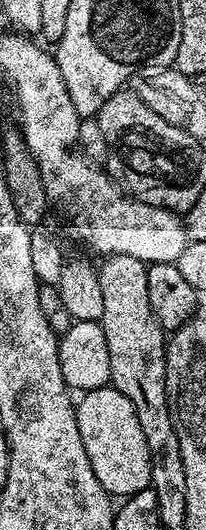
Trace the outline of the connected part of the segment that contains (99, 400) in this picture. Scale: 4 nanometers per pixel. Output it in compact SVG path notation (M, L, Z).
M104 387L84 392L75 405L75 418L93 475L97 475L97 483L101 483L112 498L126 499L137 491L151 488L151 456L145 434L141 431L141 423L137 423L133 403L129 403L119 389Z

